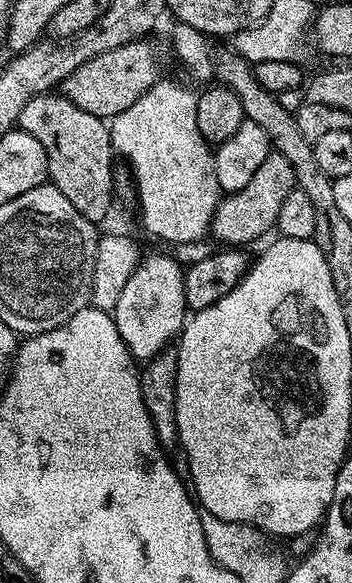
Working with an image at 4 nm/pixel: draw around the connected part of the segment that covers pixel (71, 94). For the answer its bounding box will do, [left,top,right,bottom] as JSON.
[60,41,163,121]

